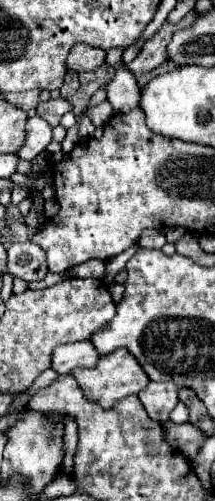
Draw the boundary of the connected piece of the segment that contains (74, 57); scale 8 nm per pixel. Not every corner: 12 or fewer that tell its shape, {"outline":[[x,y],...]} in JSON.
{"outline":[[75,44],[67,56],[67,68],[75,72],[95,70],[105,52]]}

